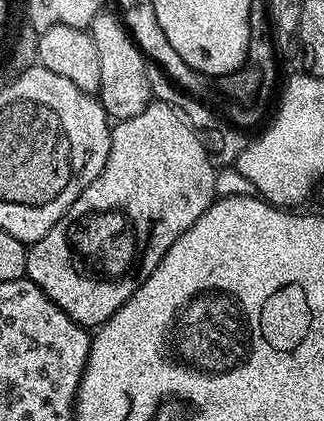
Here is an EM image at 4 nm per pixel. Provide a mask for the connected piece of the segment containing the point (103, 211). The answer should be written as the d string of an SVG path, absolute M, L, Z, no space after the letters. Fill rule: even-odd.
M151 101L147 105L147 109L143 109L143 113L135 113L135 117L112 124L107 161L103 165L99 177L95 177L95 181L91 181L91 185L87 185L87 189L83 189L81 196L71 204L67 213L63 213L63 217L59 217L57 224L38 243L34 243L28 248L29 256L25 266L27 278L35 285L39 285L39 289L43 289L43 293L47 293L47 297L51 297L51 301L55 301L55 305L59 305L59 309L63 309L81 327L86 329L100 327L137 292L139 285L143 285L143 281L147 281L147 277L151 277L151 273L159 265L159 261L163 261L163 257L171 249L171 245L175 245L175 241L179 241L179 237L183 237L183 233L187 233L187 229L191 229L191 225L195 225L195 221L199 221L199 217L203 217L206 209L214 203L215 196L218 194L218 192L216 193L216 173L218 174L215 164L209 160L209 154L201 143L201 136L189 126L181 112L166 103Z

